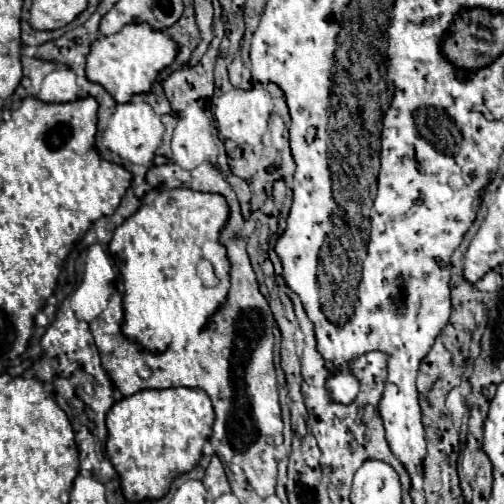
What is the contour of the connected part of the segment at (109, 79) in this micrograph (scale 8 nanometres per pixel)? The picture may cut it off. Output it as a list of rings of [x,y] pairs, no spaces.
[[[146,22],[128,24],[120,32],[92,42],[86,60],[86,76],[90,82],[102,84],[116,102],[130,102],[138,94],[152,92],[158,74],[174,62],[176,54],[178,44],[166,30],[154,30]]]

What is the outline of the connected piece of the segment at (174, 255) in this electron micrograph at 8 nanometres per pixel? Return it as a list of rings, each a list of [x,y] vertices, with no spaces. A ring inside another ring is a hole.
[[[190,188],[162,190],[152,204],[140,206],[140,210],[124,220],[122,226],[116,228],[114,238],[110,242],[110,254],[118,264],[118,270],[124,280],[124,324],[122,332],[132,338],[140,348],[162,352],[170,344],[170,320],[174,314],[192,318],[200,312],[200,322],[206,322],[210,314],[226,300],[230,288],[230,264],[226,260],[226,248],[218,244],[218,234],[224,222],[228,220],[228,204],[220,194],[194,192]],[[200,258],[212,262],[216,278],[220,280],[216,286],[206,288],[196,274],[196,264]]]

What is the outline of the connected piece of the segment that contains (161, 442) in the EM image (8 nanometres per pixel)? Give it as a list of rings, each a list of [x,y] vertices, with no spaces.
[[[202,388],[140,390],[114,402],[106,414],[106,452],[120,474],[124,496],[130,502],[162,498],[176,476],[190,472],[200,462],[204,440],[212,434],[212,422],[212,402]]]

